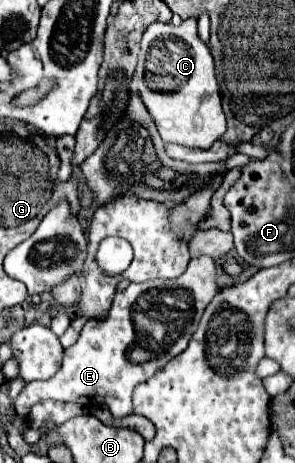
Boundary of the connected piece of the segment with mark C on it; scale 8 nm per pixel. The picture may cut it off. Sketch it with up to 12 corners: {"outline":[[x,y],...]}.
{"outline":[[198,19],[152,23],[132,83],[164,143],[224,135]]}

